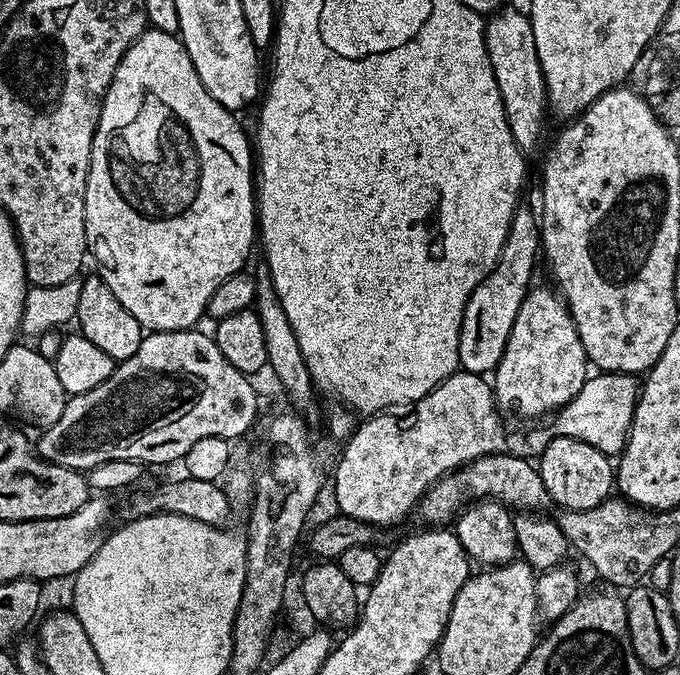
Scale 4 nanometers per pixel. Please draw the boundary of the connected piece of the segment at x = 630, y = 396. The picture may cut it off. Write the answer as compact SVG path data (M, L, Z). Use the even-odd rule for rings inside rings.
M457 370L450 378L435 388L430 394L415 401L407 409L405 416L396 414L377 414L363 421L364 425L357 427L346 441L348 449L344 457L336 464L336 504L339 515L361 520L373 526L394 524L402 519L408 511L415 509L422 500L425 492L432 484L445 475L470 463L484 455L494 455L502 452L525 458L539 458L544 453L551 436L578 438L578 442L590 442L594 450L602 450L610 458L619 457L624 451L624 443L628 441L628 431L634 418L636 400L640 397L641 385L635 375L626 372L600 372L589 375L588 380L551 417L552 428L548 422L532 422L529 428L508 428L504 425L505 417L496 406L494 388L488 384L479 372Z

